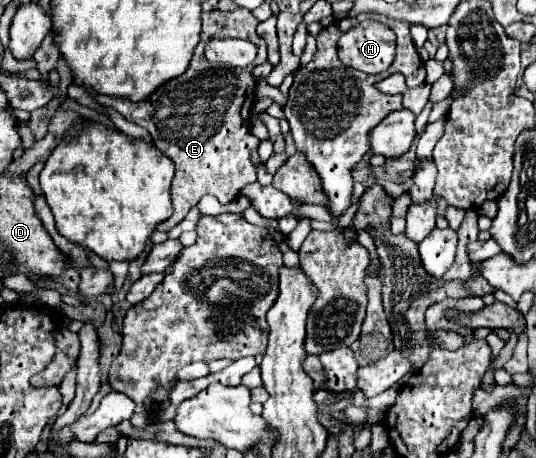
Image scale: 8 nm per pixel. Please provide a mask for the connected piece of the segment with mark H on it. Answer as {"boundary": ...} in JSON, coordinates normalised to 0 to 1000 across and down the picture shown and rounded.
{"boundary":[[[677,46],[655,59],[629,90],[632,129],[685,164],[707,164],[737,129],[737,72],[707,46]]]}

